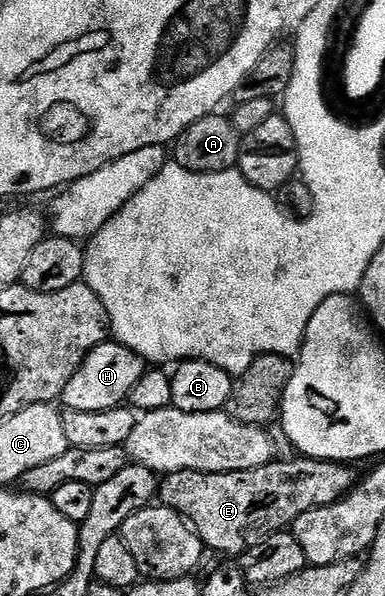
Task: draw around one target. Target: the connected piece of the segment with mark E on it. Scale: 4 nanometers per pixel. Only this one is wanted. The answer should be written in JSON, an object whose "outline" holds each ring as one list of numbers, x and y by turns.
{"outline":[[312,457,275,459,264,467,231,473,205,473,204,471,176,471,165,474,158,487,157,500,167,509,186,518,200,535,203,546,214,549,219,555,253,550,274,533,289,530,300,515,309,509,328,507,350,493,360,480,355,466,341,461,316,461]]}

